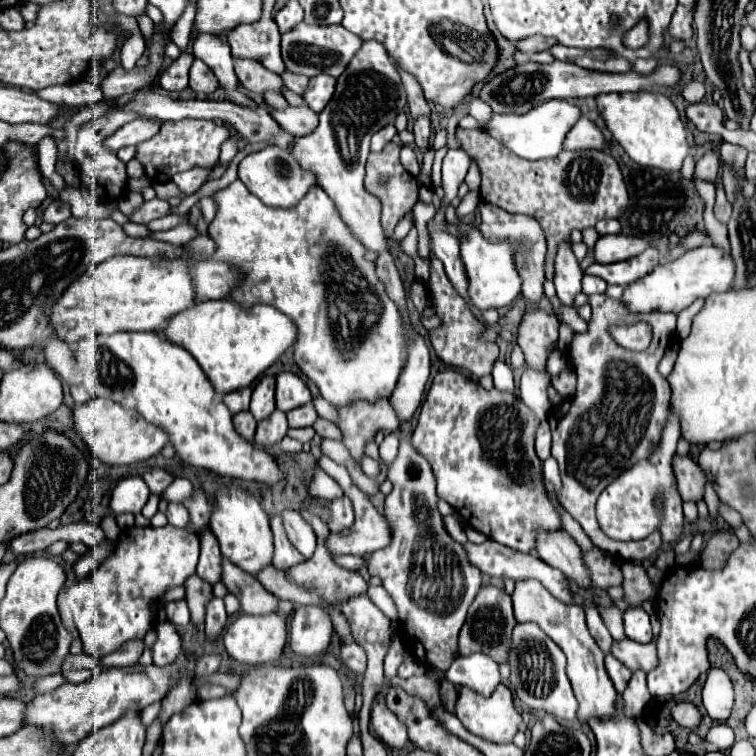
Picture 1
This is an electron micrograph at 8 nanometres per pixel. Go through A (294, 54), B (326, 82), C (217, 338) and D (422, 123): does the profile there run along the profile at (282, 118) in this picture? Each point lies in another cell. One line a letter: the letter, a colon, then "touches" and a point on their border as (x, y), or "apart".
A: apart
B: touches (311, 110)
C: apart
D: apart

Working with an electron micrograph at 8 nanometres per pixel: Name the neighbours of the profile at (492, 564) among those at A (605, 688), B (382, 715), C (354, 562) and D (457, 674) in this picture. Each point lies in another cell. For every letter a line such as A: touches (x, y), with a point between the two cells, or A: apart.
A: touches (548, 590)
B: apart
C: apart
D: apart

